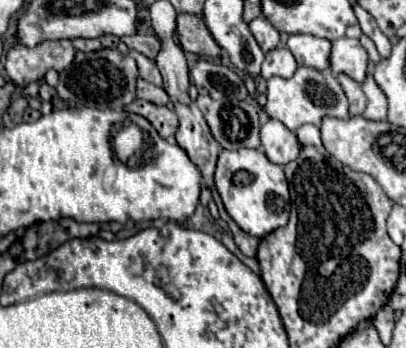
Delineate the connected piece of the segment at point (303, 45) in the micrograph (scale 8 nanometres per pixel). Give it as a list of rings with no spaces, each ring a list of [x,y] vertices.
[[[293,34],[287,40],[287,48],[293,52],[299,66],[325,70],[329,68],[331,42],[311,34]]]

